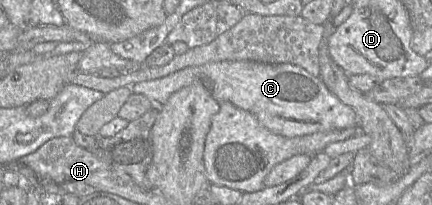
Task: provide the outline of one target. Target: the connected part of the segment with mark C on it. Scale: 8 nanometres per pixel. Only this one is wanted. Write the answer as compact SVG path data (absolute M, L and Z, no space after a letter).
M252 61L210 62L136 83L131 89L133 93L145 95L154 105L161 107L173 93L194 82L204 83L217 102L230 102L250 112L264 128L283 137L294 138L319 131L359 127L355 111L332 94L320 78L289 63L272 65Z

